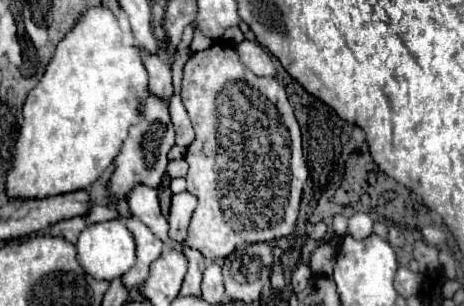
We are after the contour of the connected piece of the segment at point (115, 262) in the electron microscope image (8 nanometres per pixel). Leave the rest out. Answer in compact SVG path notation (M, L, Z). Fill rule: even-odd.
M121 219L87 225L87 229L83 229L83 233L79 235L75 247L77 247L79 263L95 279L113 281L115 277L121 277L135 265L135 241Z

